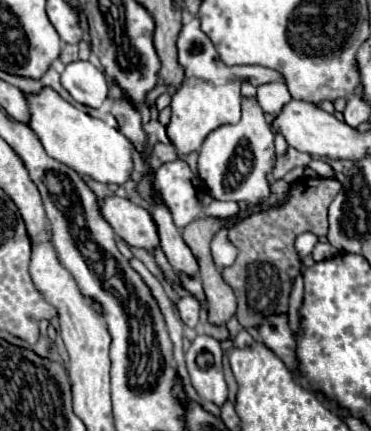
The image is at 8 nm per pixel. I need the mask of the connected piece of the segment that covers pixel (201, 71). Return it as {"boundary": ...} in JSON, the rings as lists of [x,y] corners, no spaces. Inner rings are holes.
{"boundary":[[[193,16],[179,32],[177,38],[179,64],[183,66],[183,84],[173,94],[171,102],[171,122],[166,126],[169,140],[175,144],[179,154],[189,154],[201,148],[205,136],[223,124],[235,124],[241,118],[241,84],[251,82],[261,86],[265,82],[283,80],[283,76],[265,66],[225,66],[209,40],[209,36],[199,28],[199,18]]]}

